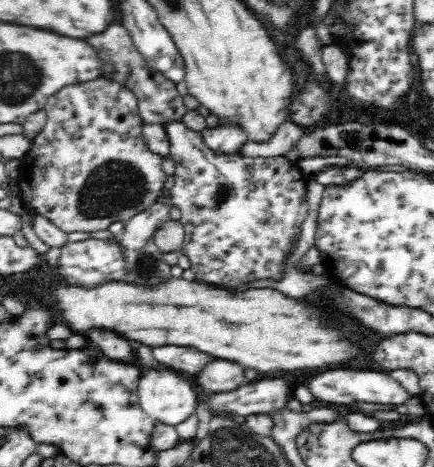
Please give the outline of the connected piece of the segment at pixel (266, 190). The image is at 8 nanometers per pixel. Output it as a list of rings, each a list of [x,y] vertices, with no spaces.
[[[166,121],[163,128],[169,139],[168,156],[175,162],[175,183],[169,197],[181,212],[179,222],[184,230],[178,251],[189,258],[196,280],[232,290],[239,284],[261,278],[281,279],[285,261],[295,249],[292,239],[299,234],[308,216],[307,177],[297,163],[287,161],[283,155],[247,158],[237,153],[213,152],[203,143],[201,131],[186,128],[181,121]]]

